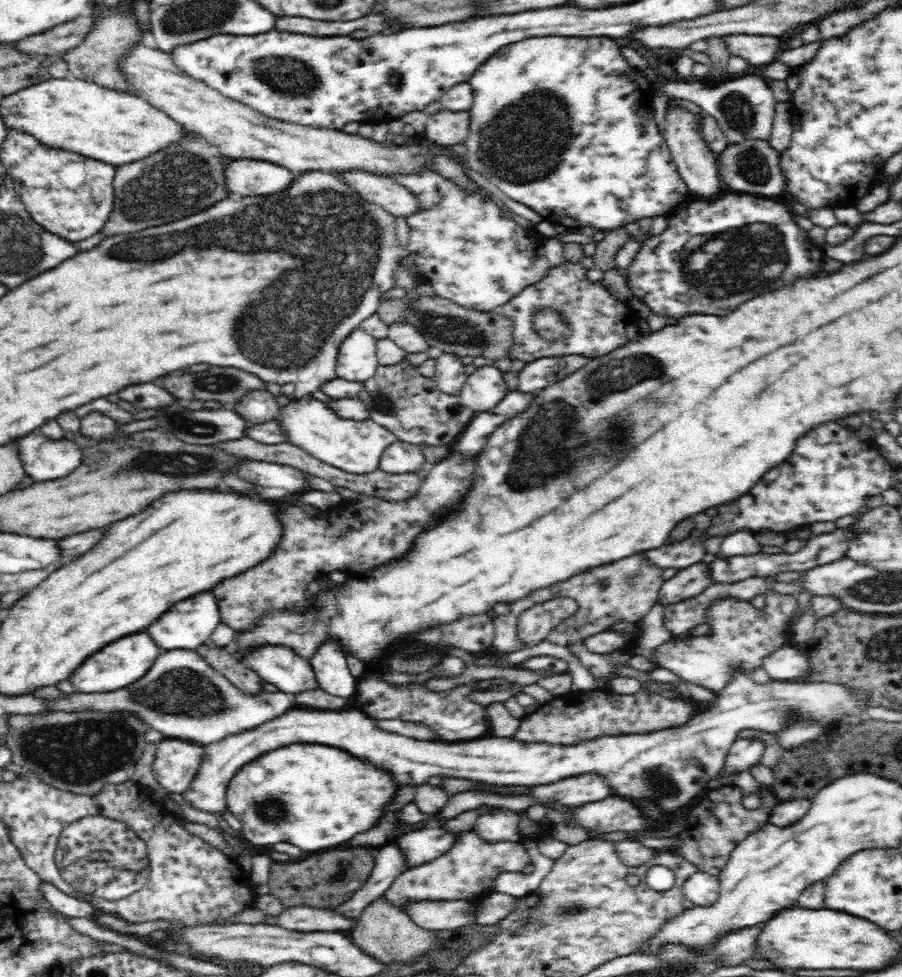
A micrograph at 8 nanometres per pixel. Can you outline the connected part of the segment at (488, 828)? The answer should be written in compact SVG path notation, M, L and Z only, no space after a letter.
M491 808L476 820L473 828L488 842L518 841L522 838L518 827L521 813L510 808Z

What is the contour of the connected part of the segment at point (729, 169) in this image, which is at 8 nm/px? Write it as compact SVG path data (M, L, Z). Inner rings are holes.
M748 138L732 142L717 155L719 175L725 188L736 194L749 194L767 198L778 198L785 194L786 177L781 169L781 154L772 148L769 140Z

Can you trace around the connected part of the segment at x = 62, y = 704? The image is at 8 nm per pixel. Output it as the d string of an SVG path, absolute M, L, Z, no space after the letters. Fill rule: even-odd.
M168 650L160 654L150 672L142 680L134 682L134 686L128 686L124 690L92 694L75 692L68 698L47 701L47 704L50 710L62 712L127 710L168 738L192 741L202 746L262 726L298 706L296 698L290 700L290 696L282 692L264 692L258 696L244 694L222 674L212 670L194 650Z

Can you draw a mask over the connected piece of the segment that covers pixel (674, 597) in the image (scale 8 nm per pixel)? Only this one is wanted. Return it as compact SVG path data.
M700 561L679 569L672 578L664 581L658 601L665 607L666 604L674 604L704 592L713 583L709 564Z

